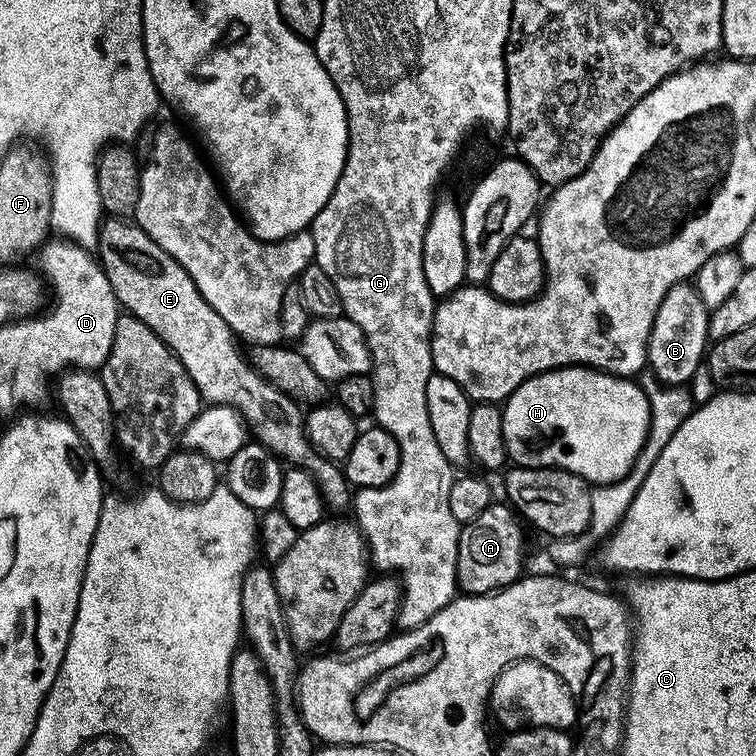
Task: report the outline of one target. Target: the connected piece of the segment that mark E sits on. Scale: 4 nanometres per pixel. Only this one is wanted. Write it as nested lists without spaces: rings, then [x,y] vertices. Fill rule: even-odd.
[[[115,218],[105,219],[100,225],[98,259],[121,309],[135,316],[146,326],[150,326],[150,330],[154,330],[154,334],[158,334],[158,338],[162,338],[162,342],[168,344],[169,350],[180,359],[182,366],[186,366],[186,374],[194,378],[194,386],[198,386],[200,399],[205,405],[235,408],[244,417],[259,443],[270,449],[281,461],[309,472],[320,488],[320,495],[323,496],[329,513],[344,514],[347,508],[349,511],[353,507],[354,489],[349,484],[348,477],[344,475],[343,467],[337,461],[327,460],[325,456],[321,456],[316,447],[308,441],[306,416],[301,405],[289,398],[286,393],[279,392],[275,385],[252,365],[251,359],[240,353],[240,348],[236,345],[237,333],[229,321],[228,324],[224,321],[225,313],[214,310],[214,306],[210,306],[210,302],[202,298],[194,278],[186,274],[186,270],[178,261],[170,258],[170,254],[166,254],[166,250],[162,250],[162,246],[158,246],[158,242],[150,238],[150,234],[142,231],[139,224]]]

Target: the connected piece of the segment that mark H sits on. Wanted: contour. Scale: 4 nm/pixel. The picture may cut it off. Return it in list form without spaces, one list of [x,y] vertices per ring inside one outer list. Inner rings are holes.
[[[560,368],[557,372],[543,372],[532,380],[527,380],[515,394],[503,405],[504,413],[504,437],[508,447],[509,461],[518,468],[561,468],[563,472],[569,472],[580,476],[593,486],[613,484],[630,474],[634,462],[638,462],[638,454],[648,441],[648,435],[652,429],[652,402],[647,391],[636,385],[637,381],[623,376],[612,376],[608,372],[598,372],[595,368]]]

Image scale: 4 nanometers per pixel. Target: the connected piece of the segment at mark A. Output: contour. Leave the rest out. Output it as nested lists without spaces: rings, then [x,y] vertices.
[[[493,502],[486,514],[463,525],[458,550],[458,588],[463,595],[490,596],[522,579],[526,572],[523,527],[521,517],[504,502]]]

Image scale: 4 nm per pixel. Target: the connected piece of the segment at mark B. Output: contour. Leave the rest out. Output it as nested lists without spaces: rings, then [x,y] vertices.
[[[685,282],[671,288],[654,322],[648,343],[649,367],[654,370],[657,380],[665,387],[685,387],[690,380],[705,367],[706,353],[710,348],[708,322],[710,310],[706,302],[702,302],[700,291],[695,285]]]

